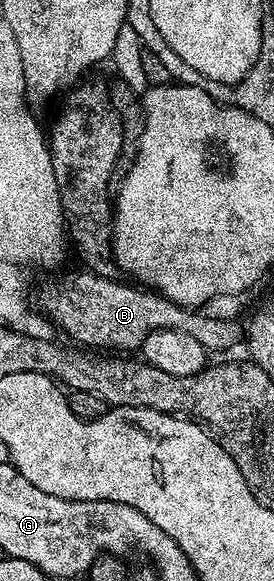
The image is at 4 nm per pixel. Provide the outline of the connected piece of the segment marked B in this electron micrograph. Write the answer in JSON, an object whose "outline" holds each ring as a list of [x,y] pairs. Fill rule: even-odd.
{"outline":[[[73,273],[70,277],[65,277],[61,281],[61,286],[53,293],[53,317],[57,320],[57,325],[65,333],[70,333],[74,337],[74,342],[80,343],[85,347],[93,347],[89,345],[102,345],[102,350],[105,351],[129,351],[125,349],[133,349],[133,351],[140,350],[142,343],[145,341],[145,336],[149,333],[154,333],[157,329],[178,329],[183,331],[187,335],[191,335],[191,339],[199,339],[199,343],[207,351],[213,351],[213,349],[229,349],[237,340],[242,340],[243,337],[243,321],[241,325],[241,300],[240,296],[234,295],[231,297],[216,297],[211,299],[207,303],[203,303],[200,307],[182,307],[177,305],[173,301],[169,301],[165,297],[161,296],[160,293],[156,291],[150,291],[145,287],[138,287],[136,284],[133,285],[124,285],[121,281],[112,281],[109,277],[96,277],[93,273]]]}

